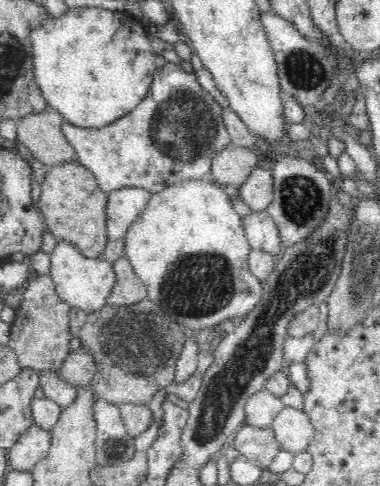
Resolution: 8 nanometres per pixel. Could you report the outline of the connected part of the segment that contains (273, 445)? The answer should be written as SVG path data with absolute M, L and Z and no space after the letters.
M244 423L233 434L231 442L240 453L262 470L266 470L267 466L283 450L282 445L278 444L278 438L275 436L273 427L260 429L248 423Z

